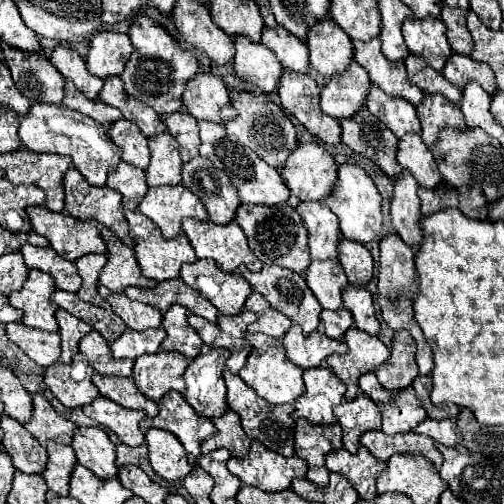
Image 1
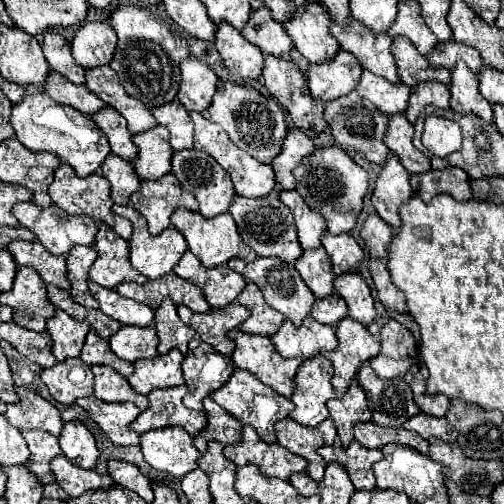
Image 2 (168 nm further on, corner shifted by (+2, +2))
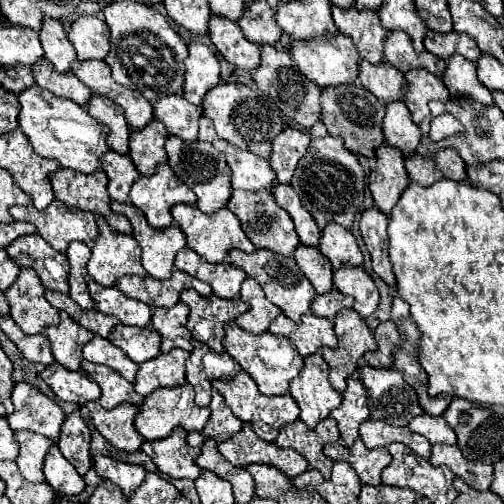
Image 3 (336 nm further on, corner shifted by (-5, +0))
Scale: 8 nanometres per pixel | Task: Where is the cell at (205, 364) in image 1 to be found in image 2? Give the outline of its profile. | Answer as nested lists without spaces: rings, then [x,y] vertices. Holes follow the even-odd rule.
[[[195,337],[189,343],[189,353],[185,355],[181,367],[185,383],[189,387],[183,405],[187,409],[195,409],[201,413],[203,413],[201,405],[203,397],[225,385],[231,373],[235,371],[235,363],[231,361],[231,357],[217,353],[211,345],[203,343],[199,337]]]

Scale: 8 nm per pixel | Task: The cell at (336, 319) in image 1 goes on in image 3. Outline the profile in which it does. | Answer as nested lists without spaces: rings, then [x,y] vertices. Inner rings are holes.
[[[332,289],[330,293],[324,293],[324,295],[318,295],[312,305],[310,305],[310,311],[316,315],[316,317],[324,317],[324,319],[334,319],[336,313],[340,309],[346,309],[346,307],[352,307],[354,299],[352,297],[346,297],[342,295],[340,291]]]

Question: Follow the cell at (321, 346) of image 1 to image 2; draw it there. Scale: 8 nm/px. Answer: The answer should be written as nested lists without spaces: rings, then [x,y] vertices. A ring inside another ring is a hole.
[[[307,317],[301,327],[295,327],[289,319],[281,323],[281,329],[271,335],[277,351],[283,357],[315,357],[323,349],[331,351],[337,347],[335,329],[331,325],[317,323],[313,317]]]

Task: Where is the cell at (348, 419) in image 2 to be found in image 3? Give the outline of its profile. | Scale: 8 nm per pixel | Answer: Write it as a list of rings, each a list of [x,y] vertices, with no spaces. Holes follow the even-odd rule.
[[[358,375],[348,379],[348,389],[342,393],[342,405],[332,411],[332,417],[338,423],[342,445],[350,447],[358,439],[358,427],[370,417],[366,389],[360,383]]]

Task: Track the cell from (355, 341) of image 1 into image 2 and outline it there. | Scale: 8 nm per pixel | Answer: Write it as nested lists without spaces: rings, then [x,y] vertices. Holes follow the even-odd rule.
[[[343,317],[337,323],[335,333],[337,333],[339,345],[333,351],[325,351],[325,357],[331,361],[335,371],[331,379],[333,389],[339,393],[345,393],[359,365],[363,361],[377,357],[377,353],[381,351],[381,345],[377,339],[373,339],[367,327],[353,321],[351,317]]]

